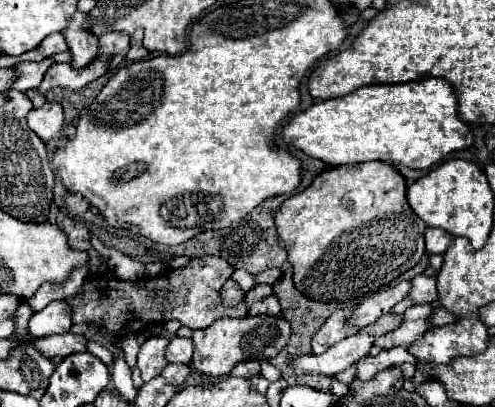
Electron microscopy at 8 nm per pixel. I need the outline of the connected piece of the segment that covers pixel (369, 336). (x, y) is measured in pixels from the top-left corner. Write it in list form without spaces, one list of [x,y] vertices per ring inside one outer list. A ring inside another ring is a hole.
[[[386,313],[376,323],[362,327],[356,335],[336,343],[334,347],[330,347],[322,355],[300,355],[300,357],[296,357],[292,361],[292,367],[300,369],[300,371],[308,371],[308,373],[336,375],[340,371],[348,369],[350,365],[358,363],[360,359],[364,359],[380,335],[394,331],[402,323],[404,323],[404,315]]]

